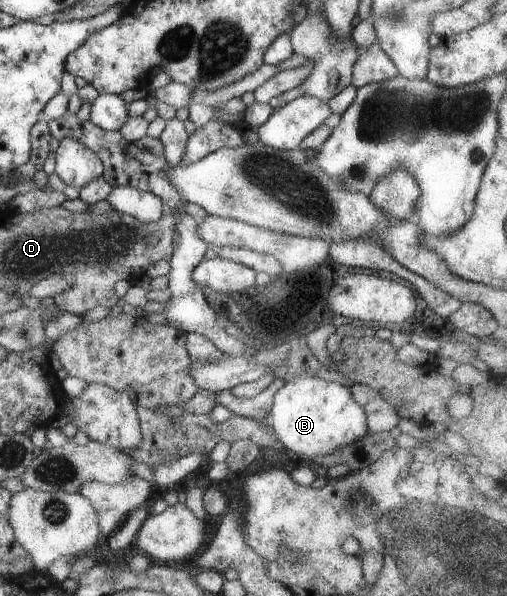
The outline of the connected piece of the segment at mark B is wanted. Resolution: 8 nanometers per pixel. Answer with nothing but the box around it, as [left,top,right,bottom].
[268,376,367,458]

